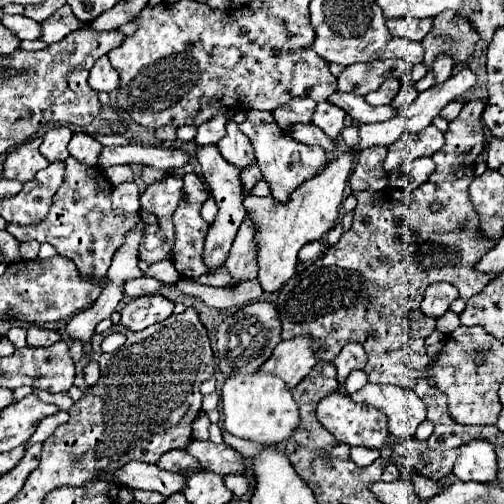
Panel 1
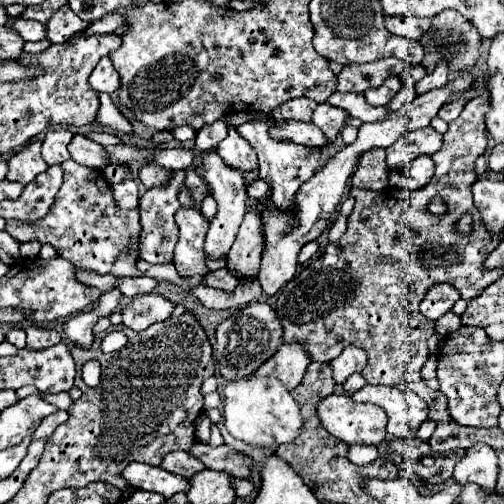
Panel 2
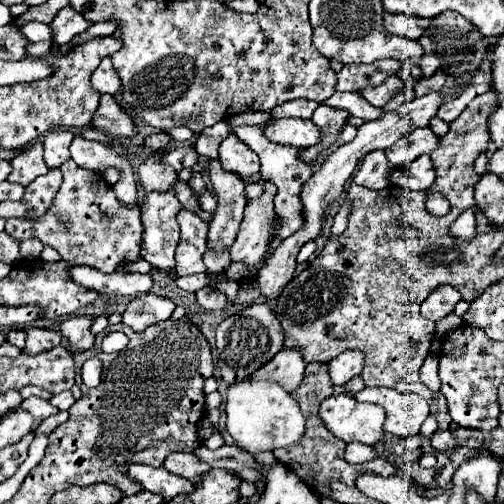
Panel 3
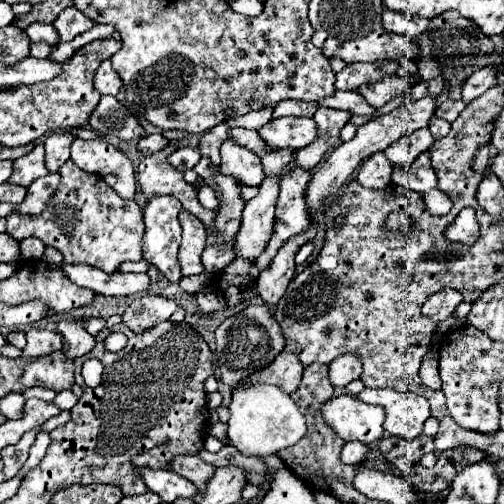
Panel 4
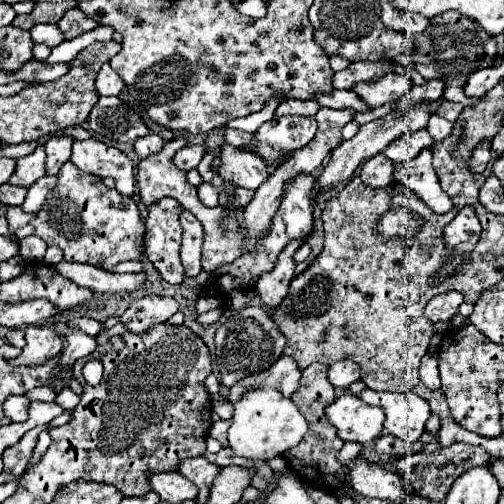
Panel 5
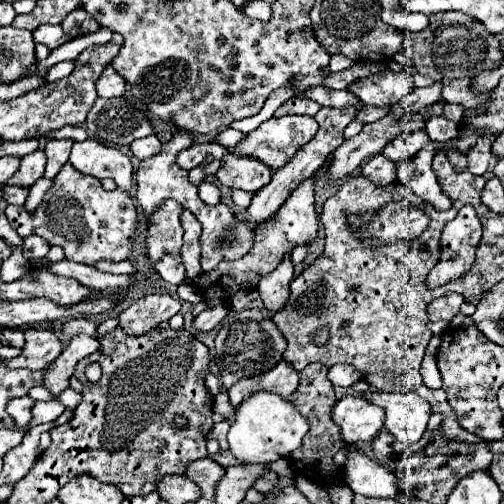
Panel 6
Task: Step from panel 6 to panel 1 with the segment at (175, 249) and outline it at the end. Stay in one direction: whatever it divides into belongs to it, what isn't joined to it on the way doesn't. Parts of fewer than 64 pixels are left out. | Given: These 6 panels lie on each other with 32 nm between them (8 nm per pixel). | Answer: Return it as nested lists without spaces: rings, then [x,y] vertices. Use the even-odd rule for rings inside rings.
[[[168,176],[156,184],[146,186],[146,192],[140,196],[140,214],[146,216],[146,234],[142,238],[142,254],[140,260],[154,264],[164,258],[170,258],[170,250],[174,244],[174,230],[172,230],[172,212],[176,210],[182,194],[182,176]]]

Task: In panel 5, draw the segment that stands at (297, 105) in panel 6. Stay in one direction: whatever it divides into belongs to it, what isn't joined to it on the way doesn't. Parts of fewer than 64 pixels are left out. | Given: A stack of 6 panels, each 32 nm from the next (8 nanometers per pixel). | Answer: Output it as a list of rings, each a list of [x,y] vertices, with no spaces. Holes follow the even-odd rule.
[[[282,100],[274,112],[276,118],[296,114],[296,116],[314,116],[318,112],[316,100]]]

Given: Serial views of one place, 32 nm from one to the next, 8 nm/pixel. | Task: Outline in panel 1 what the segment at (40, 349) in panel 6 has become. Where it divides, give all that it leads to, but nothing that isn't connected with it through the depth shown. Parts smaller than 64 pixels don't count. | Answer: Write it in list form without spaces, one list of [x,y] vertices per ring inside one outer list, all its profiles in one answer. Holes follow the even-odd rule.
[[[38,326],[28,328],[28,346],[52,346],[60,340],[60,334],[56,330],[46,330]]]

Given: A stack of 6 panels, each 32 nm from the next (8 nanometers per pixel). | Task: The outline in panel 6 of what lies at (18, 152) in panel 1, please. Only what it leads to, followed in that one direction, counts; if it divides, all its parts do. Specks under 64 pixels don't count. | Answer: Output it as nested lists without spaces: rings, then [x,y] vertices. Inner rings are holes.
[[[36,150],[24,158],[20,158],[20,168],[16,174],[12,174],[8,178],[8,184],[12,186],[32,186],[38,178],[44,176],[44,164],[46,164],[46,156],[44,150]]]

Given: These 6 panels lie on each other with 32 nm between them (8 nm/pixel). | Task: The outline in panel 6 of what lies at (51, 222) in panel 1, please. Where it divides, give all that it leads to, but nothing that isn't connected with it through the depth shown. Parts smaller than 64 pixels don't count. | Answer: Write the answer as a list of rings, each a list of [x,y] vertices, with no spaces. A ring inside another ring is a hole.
[[[66,162],[64,168],[56,174],[54,186],[46,192],[36,212],[26,212],[24,206],[6,206],[6,218],[20,238],[36,234],[48,240],[50,246],[62,246],[66,252],[66,260],[80,264],[96,264],[100,260],[128,260],[140,234],[134,200],[118,188],[112,192],[104,190],[100,180],[76,172],[70,162]]]

